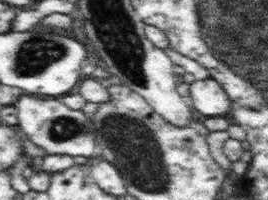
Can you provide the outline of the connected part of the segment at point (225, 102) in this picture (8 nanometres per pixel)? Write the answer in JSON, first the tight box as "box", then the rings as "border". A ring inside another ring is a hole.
{"box":[188,77,231,117],"border":[[[208,77],[188,85],[188,101],[198,116],[217,117],[229,112],[231,102],[216,80]]]}

